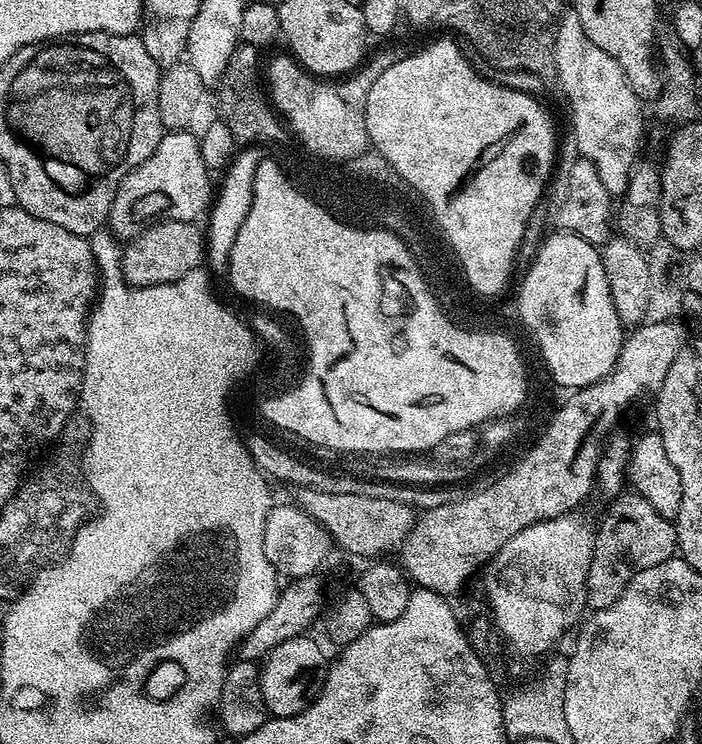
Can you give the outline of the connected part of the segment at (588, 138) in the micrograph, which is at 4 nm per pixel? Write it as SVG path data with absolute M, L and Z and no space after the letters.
M579 22L571 23L556 28L556 79L572 111L572 136L580 151L577 153L595 166L608 192L622 194L627 188L630 168L641 155L642 101L634 94L622 66L586 38L586 30L582 30Z

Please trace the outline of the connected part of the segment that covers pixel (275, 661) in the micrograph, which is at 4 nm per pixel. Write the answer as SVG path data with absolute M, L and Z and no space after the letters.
M303 634L292 637L275 646L262 660L260 668L262 698L273 717L293 716L306 710L316 701L316 695L324 684L330 660L329 657L324 657L324 652L320 649L321 641L311 640L310 636Z

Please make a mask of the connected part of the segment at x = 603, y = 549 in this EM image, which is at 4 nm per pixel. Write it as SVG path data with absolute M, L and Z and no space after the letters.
M635 494L624 495L617 495L613 499L617 500L609 506L608 513L605 514L604 521L600 524L600 529L597 527L594 532L592 557L588 571L588 608L592 610L614 606L614 602L618 602L618 598L624 593L626 586L634 578L634 574L638 574L650 566L658 566L658 562L673 559L678 552L675 523L662 518L662 514L658 514L658 510L654 510L654 506L650 506L650 502L646 502L646 498Z

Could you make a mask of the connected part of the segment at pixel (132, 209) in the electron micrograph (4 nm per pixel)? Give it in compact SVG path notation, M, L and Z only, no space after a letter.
M168 130L163 133L150 158L142 162L134 170L122 178L118 190L114 194L114 202L110 206L110 214L106 225L107 231L111 233L117 241L127 242L136 236L141 236L147 228L167 217L170 220L191 220L195 221L196 216L202 217L209 211L210 205L214 200L214 182L213 177L208 171L206 162L202 162L202 150L197 133L192 130Z

